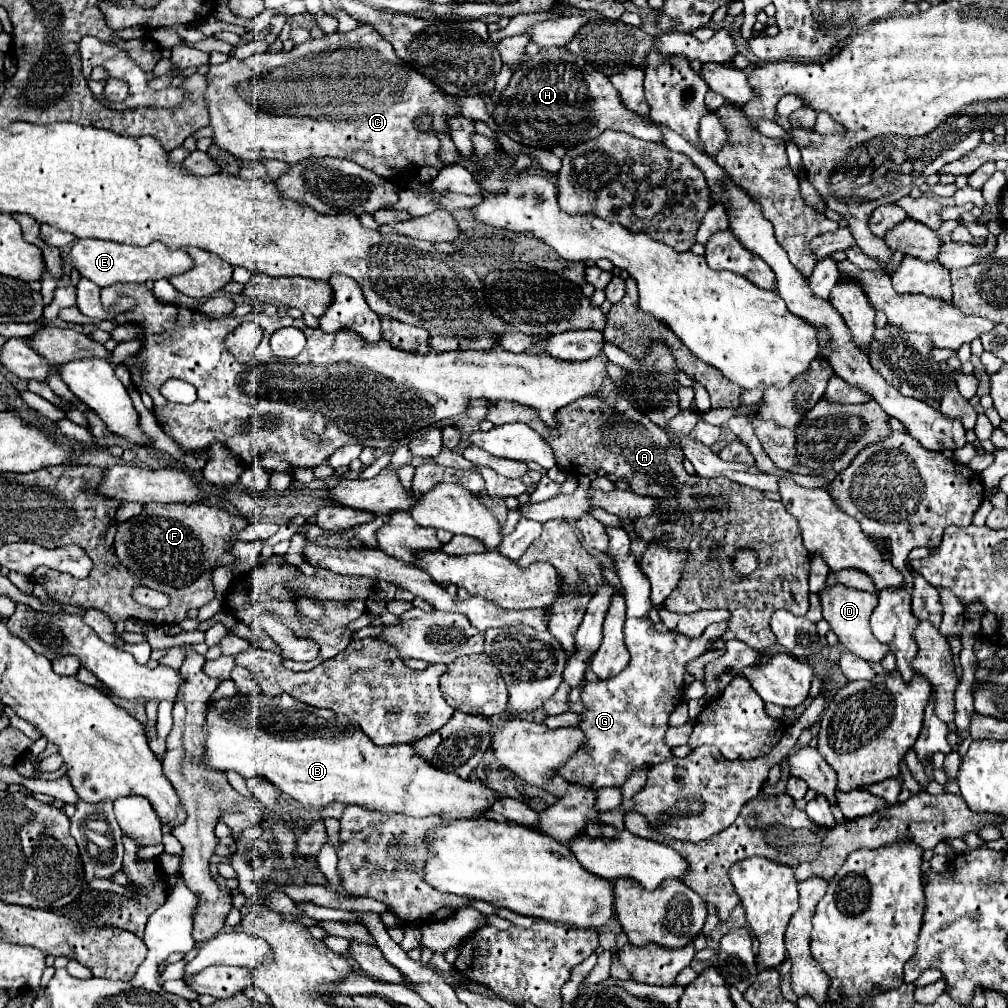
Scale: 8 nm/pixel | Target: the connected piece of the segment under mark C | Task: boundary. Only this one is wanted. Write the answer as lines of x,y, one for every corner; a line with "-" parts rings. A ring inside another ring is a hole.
360,24
350,32
336,32
320,40
308,40
294,46
290,52
264,52
246,60
228,58
222,64
210,64
204,78
204,102
210,112
212,140
218,148
242,160
276,158
296,164
310,156
332,156
352,160
388,180
400,178
408,166
420,168
422,164
430,164
440,170
444,164
438,160
436,134
448,130
444,116
460,114
452,102
410,64
404,64
400,58
386,60
386,40
366,24
-
424,112
432,116
428,132
416,130
416,118

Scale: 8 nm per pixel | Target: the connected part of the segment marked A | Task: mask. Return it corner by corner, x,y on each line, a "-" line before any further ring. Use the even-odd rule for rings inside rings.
580,398
568,404
558,412
560,420
560,430
554,432
546,427
536,416
536,413
527,406
522,406
517,402
499,401
492,404
487,411
487,420
495,426
505,423
524,423
544,436
544,440
554,448
556,464
566,472
566,474
592,474
592,472
606,472
616,476
616,480
626,480
628,490
644,496
660,496
660,512
654,512
652,516
632,520
632,532
644,540
644,542
664,542
664,546
682,546
688,552
686,568
680,576
680,582
676,590
664,600
664,608
670,612
698,612
698,610
718,610
724,608
732,616
728,620
728,628
722,634
722,640
740,640
746,642
750,648
762,652
764,648
770,648
776,644
776,636
770,630
770,618
776,610
788,610
796,616
804,616
810,608
808,596
808,576
810,576
810,554
802,544
800,538
800,528
794,516
786,512
782,502
768,500
760,490
744,488
728,478
698,478
690,476
682,462
684,454
680,452
680,446
672,444
668,440
664,430
658,430
640,410
636,410
628,400
620,398
616,400
614,406
610,406
606,400
596,398
-
696,496
716,496
716,500
726,500
724,508
720,512
700,512
696,508
-
740,548
750,548
758,556
758,566
752,574
748,576
738,576
734,574
734,554

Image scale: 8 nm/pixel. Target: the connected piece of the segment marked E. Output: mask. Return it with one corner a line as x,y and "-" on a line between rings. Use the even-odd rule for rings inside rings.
78,238
74,240
64,260
74,270
78,270
80,276
92,280
100,288
116,282
146,282
146,280
170,278
174,274
182,274
192,268
192,260
186,254
186,250
170,250
160,242
152,242
148,246
130,246
130,244
108,242
108,240

